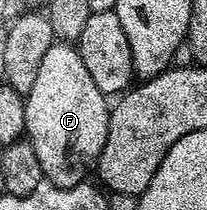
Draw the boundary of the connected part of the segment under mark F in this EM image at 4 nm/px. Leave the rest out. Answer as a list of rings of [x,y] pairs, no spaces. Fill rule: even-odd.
[[[55,41],[48,53],[44,53],[44,61],[40,61],[40,70],[36,72],[36,82],[24,98],[25,138],[32,149],[36,149],[45,182],[58,187],[75,187],[83,182],[86,174],[95,170],[104,149],[110,107],[107,96],[96,89],[88,69],[84,69],[77,46],[66,41]]]

